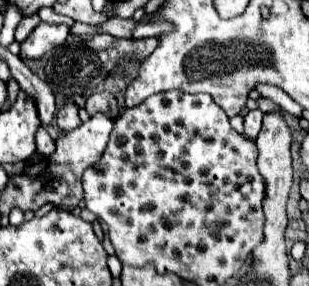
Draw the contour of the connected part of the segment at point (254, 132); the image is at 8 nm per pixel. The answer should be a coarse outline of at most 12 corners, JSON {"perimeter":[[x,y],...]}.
{"perimeter":[[249,111],[245,119],[245,135],[255,139],[261,131],[263,113]]}

